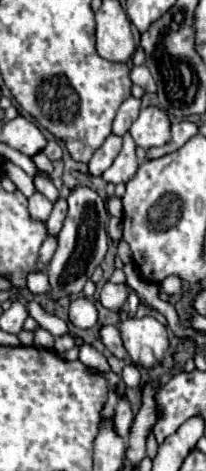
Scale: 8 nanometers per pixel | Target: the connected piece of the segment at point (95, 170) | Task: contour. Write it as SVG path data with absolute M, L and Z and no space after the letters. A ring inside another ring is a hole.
M110 135L110 137L104 141L104 145L92 155L92 159L90 159L90 163L88 163L90 173L92 173L92 175L102 175L102 173L112 165L112 161L118 157L120 149L122 149L122 137Z

